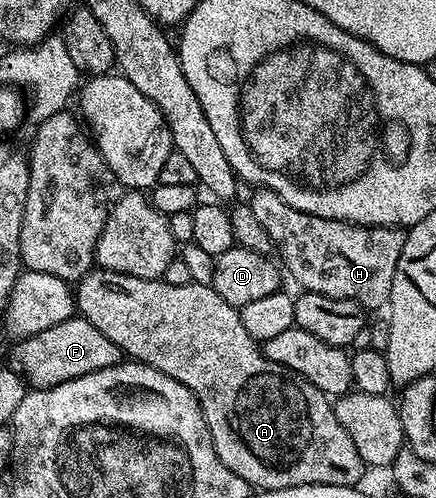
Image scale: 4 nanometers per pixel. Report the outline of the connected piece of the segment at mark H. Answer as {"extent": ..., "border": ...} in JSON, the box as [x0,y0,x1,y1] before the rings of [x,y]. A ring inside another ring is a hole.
{"extent":[247,187,406,311],"border":[[[257,187],[252,192],[253,198],[248,198],[247,204],[255,213],[255,218],[259,219],[263,231],[271,235],[276,256],[284,272],[288,276],[290,273],[302,285],[300,288],[304,292],[331,295],[335,299],[351,299],[366,311],[377,309],[380,305],[381,308],[388,306],[395,267],[399,267],[399,255],[403,255],[406,234],[404,228],[391,225],[352,225],[346,221],[323,219],[319,215],[304,213],[283,203],[283,199],[279,199],[279,195],[275,195],[275,191],[270,189]]]}

